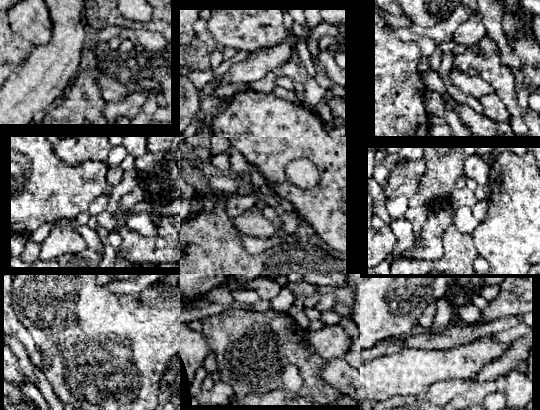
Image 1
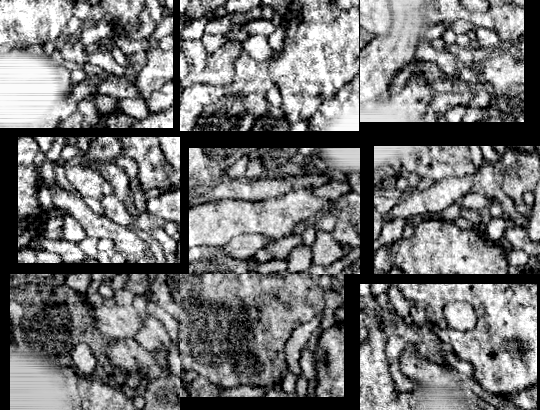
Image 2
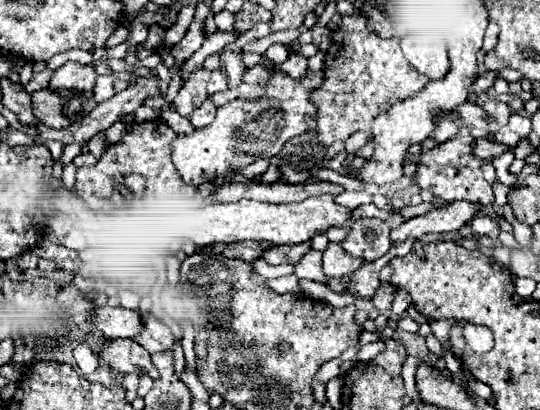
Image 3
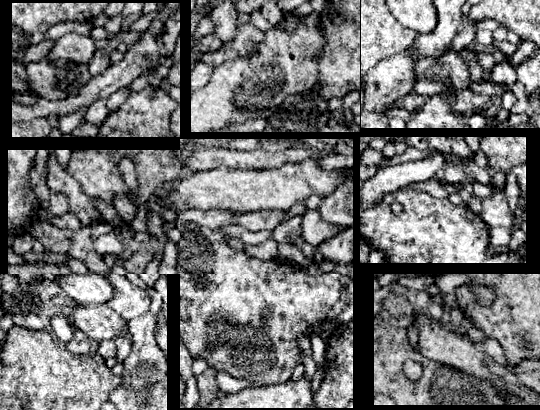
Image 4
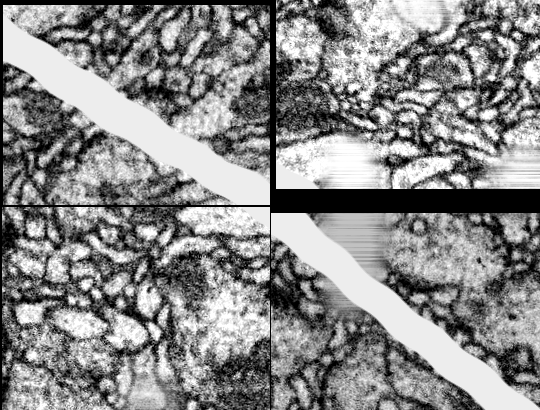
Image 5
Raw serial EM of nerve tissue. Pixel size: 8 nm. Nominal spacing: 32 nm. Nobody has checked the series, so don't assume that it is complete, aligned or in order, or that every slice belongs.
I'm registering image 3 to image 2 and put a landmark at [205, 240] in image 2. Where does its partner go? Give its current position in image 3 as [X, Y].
[219, 239]

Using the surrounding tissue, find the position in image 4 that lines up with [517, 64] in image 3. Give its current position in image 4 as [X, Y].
[502, 15]

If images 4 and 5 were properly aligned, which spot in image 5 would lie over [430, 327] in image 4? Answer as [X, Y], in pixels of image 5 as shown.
[405, 367]

